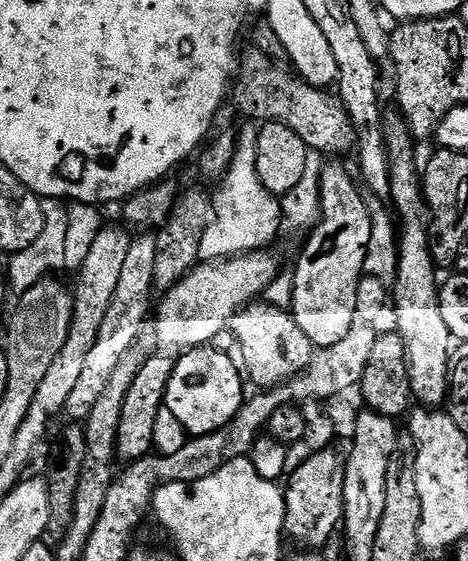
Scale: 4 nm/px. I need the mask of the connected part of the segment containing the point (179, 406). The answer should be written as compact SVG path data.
M198 347L182 352L173 366L171 383L167 383L164 408L169 409L179 423L183 423L189 437L202 437L229 424L240 411L246 396L241 386L243 373L238 362L213 348L217 347Z

